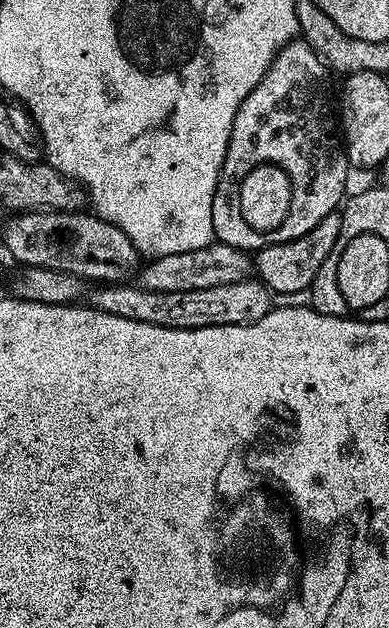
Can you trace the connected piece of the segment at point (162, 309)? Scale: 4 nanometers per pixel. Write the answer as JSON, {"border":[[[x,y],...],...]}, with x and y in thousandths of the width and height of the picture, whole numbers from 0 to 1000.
{"border":[[[625,447],[566,454],[545,460],[476,463],[473,467],[401,467],[368,463],[352,455],[293,454],[247,478],[254,490],[293,502],[357,508],[404,521],[553,521],[555,518],[622,518],[668,511],[699,494],[699,467],[668,447]]]}

